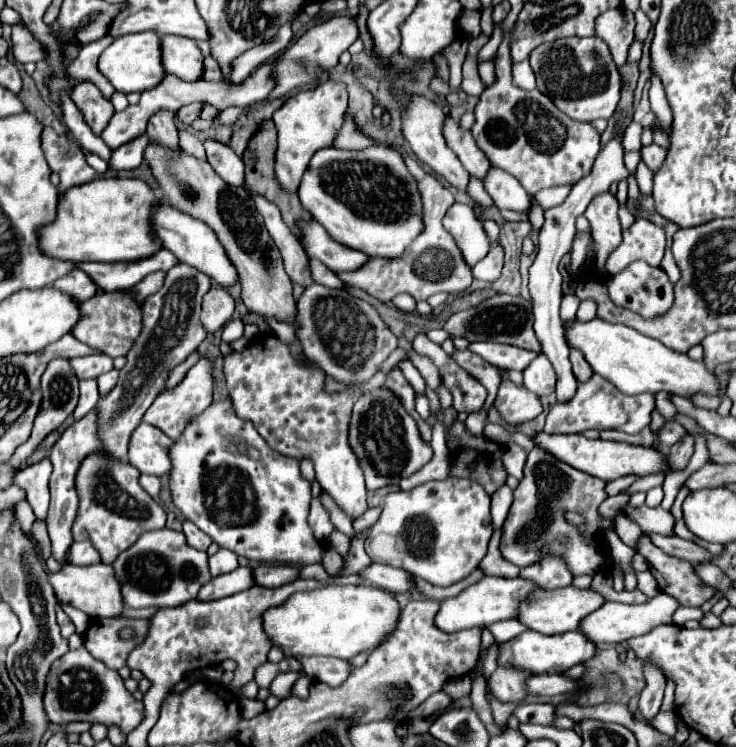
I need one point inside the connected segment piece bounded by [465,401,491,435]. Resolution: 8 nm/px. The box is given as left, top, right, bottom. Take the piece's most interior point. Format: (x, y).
(475, 421)

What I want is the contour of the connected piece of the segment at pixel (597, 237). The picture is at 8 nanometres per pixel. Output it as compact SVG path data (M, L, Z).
M603 193L603 195L595 197L585 211L585 217L591 223L593 255L595 255L595 269L597 271L601 271L607 255L621 241L621 225L619 225L617 209L619 209L617 199L611 193Z

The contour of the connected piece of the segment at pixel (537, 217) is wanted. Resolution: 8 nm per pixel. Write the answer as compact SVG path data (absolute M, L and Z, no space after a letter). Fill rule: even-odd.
M533 203L532 206L531 206L529 221L532 225L532 228L537 229L537 230L541 229L541 227L544 223L544 211L536 203Z

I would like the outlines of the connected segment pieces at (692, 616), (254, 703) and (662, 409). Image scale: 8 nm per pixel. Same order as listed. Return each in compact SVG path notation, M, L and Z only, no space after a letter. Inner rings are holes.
M679 607L673 615L673 623L682 627L687 621L699 621L703 616L701 608Z
M243 699L241 701L241 715L245 719L251 719L263 711L265 711L265 701L261 701L261 699Z
M657 393L655 395L655 405L657 405L657 411L661 413L661 417L667 421L667 423L671 423L671 421L675 421L675 417L677 417L677 409L675 409L675 405L667 399L669 395L667 393Z

